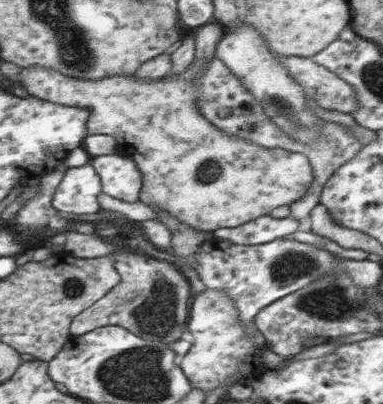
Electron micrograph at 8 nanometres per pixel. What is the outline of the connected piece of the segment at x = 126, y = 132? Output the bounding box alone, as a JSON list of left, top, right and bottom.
[20,21,313,231]

